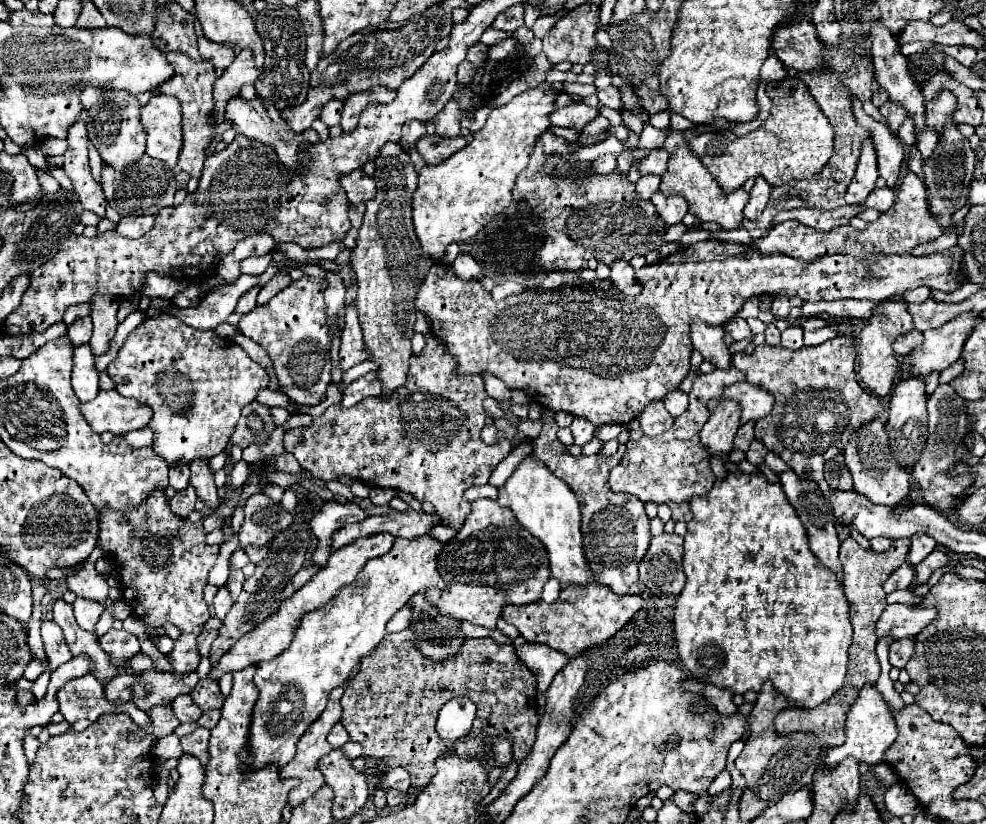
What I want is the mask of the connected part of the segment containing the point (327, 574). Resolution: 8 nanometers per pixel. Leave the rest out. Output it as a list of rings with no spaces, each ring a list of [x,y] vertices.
[[[375,534],[375,538],[363,538],[361,542],[355,542],[355,544],[343,546],[341,550],[335,550],[329,556],[327,566],[323,566],[307,584],[303,584],[299,590],[295,590],[293,596],[285,598],[281,602],[281,608],[275,614],[271,614],[269,618],[265,618],[265,622],[261,622],[261,626],[257,626],[255,630],[245,634],[225,656],[221,656],[217,668],[211,668],[209,678],[219,680],[225,672],[243,670],[243,668],[257,664],[261,660],[273,660],[277,654],[281,654],[291,644],[295,628],[301,624],[301,618],[305,614],[323,608],[333,598],[333,594],[337,594],[341,588],[349,586],[355,580],[355,576],[359,574],[359,570],[365,566],[367,560],[387,554],[391,550],[393,542],[395,542],[395,538],[391,534]]]

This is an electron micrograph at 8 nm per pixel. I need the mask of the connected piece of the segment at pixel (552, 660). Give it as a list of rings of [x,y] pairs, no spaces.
[[[525,642],[517,648],[517,656],[527,664],[529,670],[539,674],[539,692],[547,690],[553,676],[565,666],[565,660],[569,660],[565,654],[549,648],[547,644],[535,644]]]

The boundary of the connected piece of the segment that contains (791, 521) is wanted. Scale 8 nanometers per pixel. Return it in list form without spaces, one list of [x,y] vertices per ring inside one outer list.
[[[729,472],[725,480],[715,482],[713,488],[705,496],[693,496],[691,498],[691,512],[693,520],[687,522],[687,534],[685,534],[685,554],[683,554],[683,572],[687,576],[685,588],[677,596],[675,606],[675,644],[681,662],[685,668],[697,676],[705,684],[713,684],[721,690],[729,690],[731,694],[745,694],[745,692],[759,692],[763,682],[771,680],[773,688],[783,694],[789,702],[789,708],[815,708],[817,704],[829,700],[841,686],[847,672],[847,648],[851,642],[851,622],[849,622],[849,604],[843,594],[843,586],[837,582],[835,574],[825,568],[819,558],[809,550],[805,528],[801,526],[801,520],[797,518],[793,506],[785,498],[785,492],[779,484],[769,484],[765,476],[759,474],[743,474],[743,472]]]

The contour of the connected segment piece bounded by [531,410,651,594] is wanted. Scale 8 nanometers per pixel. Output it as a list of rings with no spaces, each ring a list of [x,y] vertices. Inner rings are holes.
[[[543,410],[545,424],[541,434],[531,440],[533,452],[531,458],[541,460],[557,478],[565,480],[571,490],[575,492],[579,504],[581,504],[581,514],[583,514],[583,540],[585,540],[585,552],[589,558],[589,564],[593,566],[593,572],[597,574],[597,582],[607,584],[615,594],[627,594],[633,582],[639,580],[637,564],[641,562],[645,550],[649,548],[649,518],[645,514],[645,506],[641,500],[637,500],[633,494],[627,492],[613,492],[607,486],[607,478],[613,466],[619,464],[623,458],[625,444],[619,446],[615,456],[571,456],[567,452],[567,446],[557,438],[557,422],[555,414],[549,410]]]

